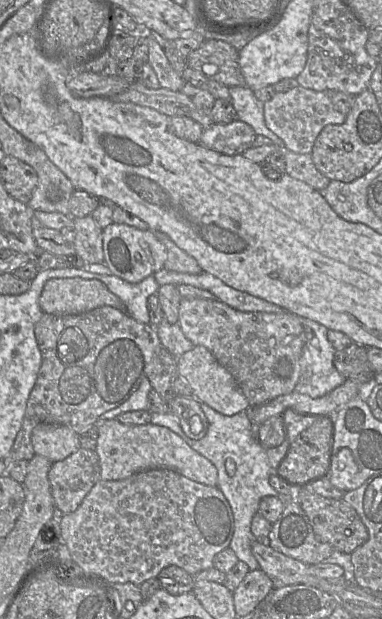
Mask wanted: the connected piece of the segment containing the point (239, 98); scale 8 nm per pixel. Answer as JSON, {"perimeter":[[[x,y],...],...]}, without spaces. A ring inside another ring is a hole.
{"perimeter":[[[247,86],[228,87],[230,100],[237,114],[237,120],[250,125],[257,135],[269,138],[278,147],[284,147],[283,141],[277,137],[264,120],[264,103]]]}

